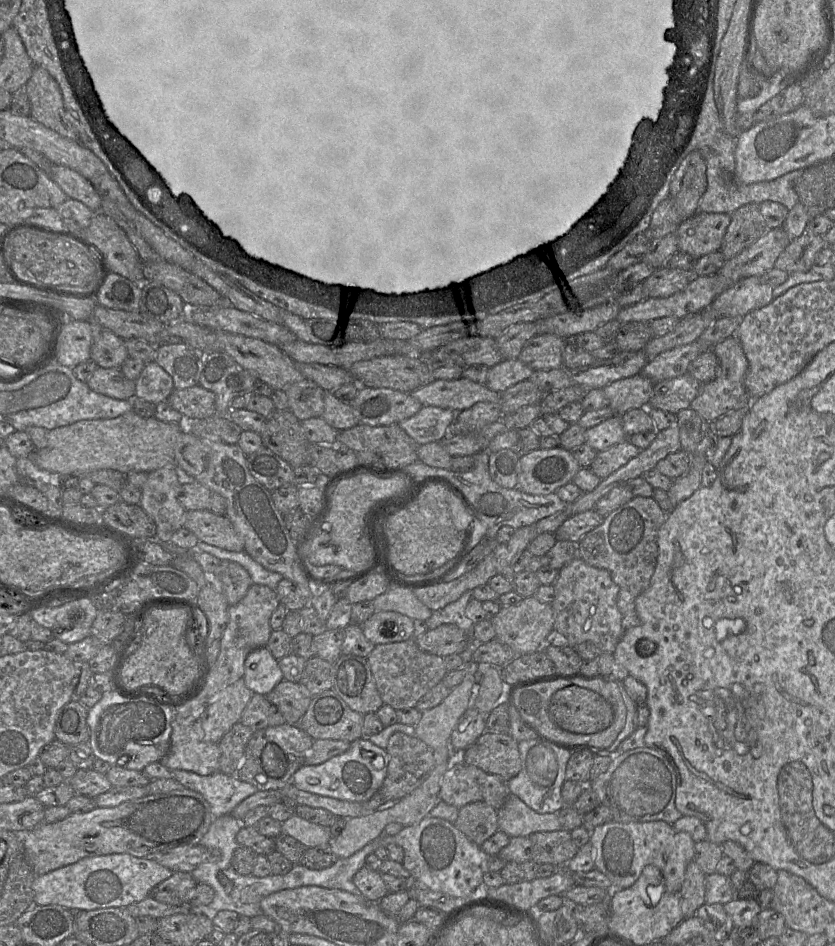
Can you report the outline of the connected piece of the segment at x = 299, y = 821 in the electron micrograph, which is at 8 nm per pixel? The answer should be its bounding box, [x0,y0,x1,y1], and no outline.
[281,814,331,848]

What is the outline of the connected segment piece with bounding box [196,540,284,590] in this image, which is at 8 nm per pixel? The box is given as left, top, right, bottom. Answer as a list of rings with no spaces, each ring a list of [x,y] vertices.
[[[199,540],[196,550],[207,552],[222,561],[232,561],[240,564],[249,573],[254,584],[265,585],[276,590],[279,581],[284,578],[281,574],[263,567],[245,551],[227,551]]]

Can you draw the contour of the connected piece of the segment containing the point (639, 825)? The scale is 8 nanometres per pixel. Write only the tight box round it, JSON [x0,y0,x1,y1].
[589,820,695,894]

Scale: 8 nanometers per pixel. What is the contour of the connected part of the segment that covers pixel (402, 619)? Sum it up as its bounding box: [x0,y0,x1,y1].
[361,611,413,645]

